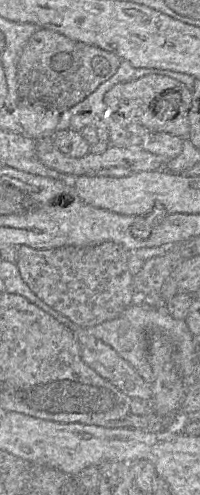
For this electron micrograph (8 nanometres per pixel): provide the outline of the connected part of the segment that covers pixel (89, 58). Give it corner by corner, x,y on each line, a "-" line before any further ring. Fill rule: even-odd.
40,28
30,37
19,58
17,66
19,101
44,102
45,106
54,106
60,111
69,110
109,80
118,70
121,60
116,54
97,46
69,39
47,28

